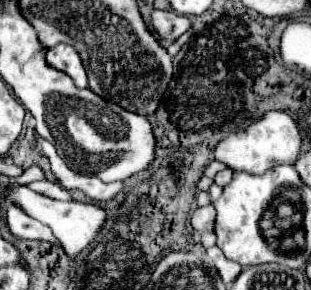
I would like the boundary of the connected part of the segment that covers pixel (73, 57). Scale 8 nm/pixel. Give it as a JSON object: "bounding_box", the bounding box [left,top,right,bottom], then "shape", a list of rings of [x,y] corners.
{"bounding_box":[46,43,88,89],"shape":[[[60,43],[60,45],[52,47],[52,49],[48,49],[46,61],[48,61],[52,67],[56,67],[58,71],[68,73],[68,75],[74,79],[74,83],[80,85],[80,89],[82,89],[82,87],[88,87],[88,79],[86,79],[84,65],[82,65],[82,61],[80,61],[78,51],[76,51],[72,45]]]}

